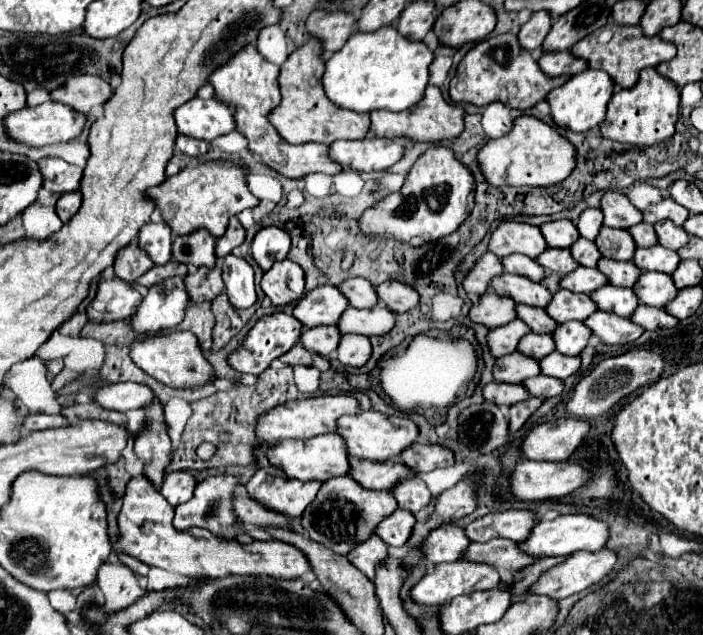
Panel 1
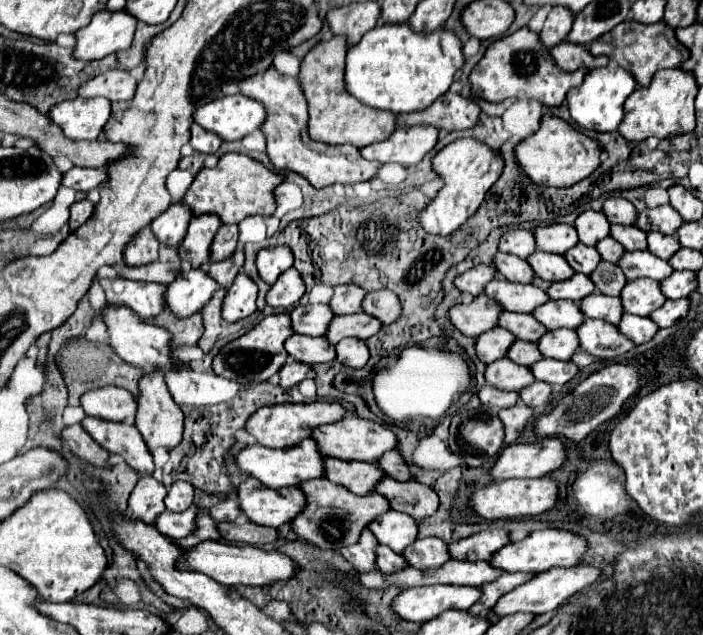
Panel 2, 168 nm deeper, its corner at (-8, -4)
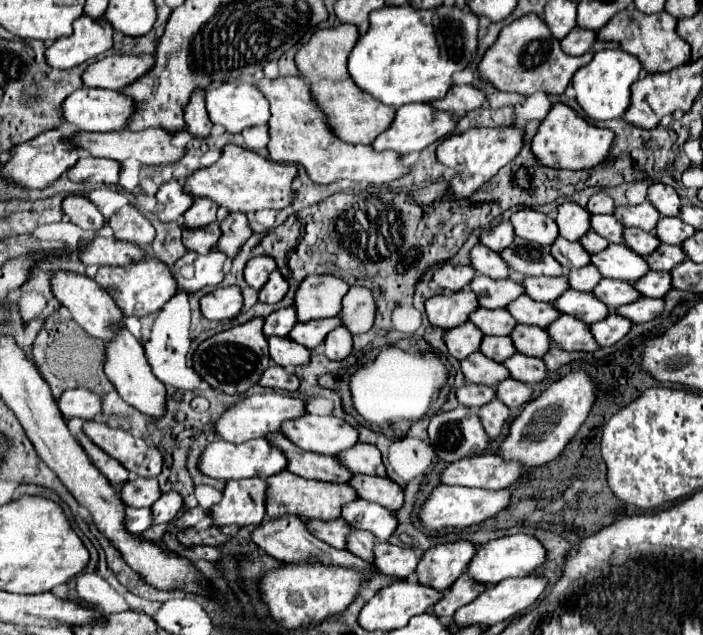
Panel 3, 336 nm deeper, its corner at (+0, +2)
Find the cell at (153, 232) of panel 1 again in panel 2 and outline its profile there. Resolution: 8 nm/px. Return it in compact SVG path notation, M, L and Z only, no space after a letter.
M174 202L158 218L154 218L150 226L156 238L160 240L160 244L174 246L184 240L190 218L192 218L192 210L182 202Z

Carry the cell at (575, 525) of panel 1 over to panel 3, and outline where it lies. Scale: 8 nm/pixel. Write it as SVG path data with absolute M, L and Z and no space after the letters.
M512 534L512 536L502 536L496 540L490 540L486 546L482 546L476 556L472 558L468 566L468 574L480 582L480 584L498 584L504 578L512 576L530 576L536 568L540 568L546 560L546 548L542 546L540 540L528 534Z

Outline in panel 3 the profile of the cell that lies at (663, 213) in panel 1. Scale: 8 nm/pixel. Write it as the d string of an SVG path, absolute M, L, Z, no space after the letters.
M650 202L638 204L638 206L618 206L614 216L624 224L624 226L634 226L642 228L646 232L654 232L656 222L662 218L660 212Z

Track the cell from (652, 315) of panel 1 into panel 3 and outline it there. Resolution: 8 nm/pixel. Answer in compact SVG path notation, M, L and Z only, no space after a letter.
M612 312L604 320L600 320L596 324L590 324L590 328L592 328L592 334L596 336L598 344L612 346L630 332L632 322L628 318L624 318L624 316L618 316L616 312Z

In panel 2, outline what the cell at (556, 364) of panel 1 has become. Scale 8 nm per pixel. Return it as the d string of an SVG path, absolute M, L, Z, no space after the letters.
M542 358L540 362L534 362L530 366L532 374L536 380L540 382L548 382L548 384L566 384L568 380L572 380L578 372L574 362L562 362L562 360L552 360L552 358Z

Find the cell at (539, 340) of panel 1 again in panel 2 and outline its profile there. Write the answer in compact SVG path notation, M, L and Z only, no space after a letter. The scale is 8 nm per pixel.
M516 340L510 348L508 348L508 354L506 358L510 358L512 362L520 364L520 366L532 366L534 362L538 362L542 356L540 356L540 350L534 342L524 342L524 340Z

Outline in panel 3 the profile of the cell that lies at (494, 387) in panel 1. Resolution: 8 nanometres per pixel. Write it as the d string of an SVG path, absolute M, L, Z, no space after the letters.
M464 384L456 390L456 398L460 404L470 408L480 408L496 398L496 390L492 386L476 386L476 384Z

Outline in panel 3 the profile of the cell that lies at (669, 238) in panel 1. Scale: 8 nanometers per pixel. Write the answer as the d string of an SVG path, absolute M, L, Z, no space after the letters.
M624 228L624 242L640 256L650 256L660 246L660 240L652 232L640 228Z

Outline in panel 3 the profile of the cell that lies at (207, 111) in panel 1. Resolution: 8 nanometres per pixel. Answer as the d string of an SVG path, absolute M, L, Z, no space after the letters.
M240 80L206 90L206 112L212 124L220 124L232 134L266 124L270 116L268 100L262 92L254 84L244 84Z

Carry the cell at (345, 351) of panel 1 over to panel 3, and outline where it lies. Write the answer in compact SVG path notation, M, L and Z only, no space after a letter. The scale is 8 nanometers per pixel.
M340 326L324 340L324 354L330 360L344 360L352 354L352 334L348 328Z

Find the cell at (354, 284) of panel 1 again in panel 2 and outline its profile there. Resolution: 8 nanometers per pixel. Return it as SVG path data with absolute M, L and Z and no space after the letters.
M342 284L334 288L334 296L330 298L328 306L332 308L334 316L344 316L344 314L356 314L362 312L362 298L364 290L354 284Z

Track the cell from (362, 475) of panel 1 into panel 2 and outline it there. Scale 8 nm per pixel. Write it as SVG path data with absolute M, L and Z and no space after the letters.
M324 458L324 478L346 486L358 496L364 496L374 490L376 482L382 478L382 472L376 464L340 462L336 458Z

